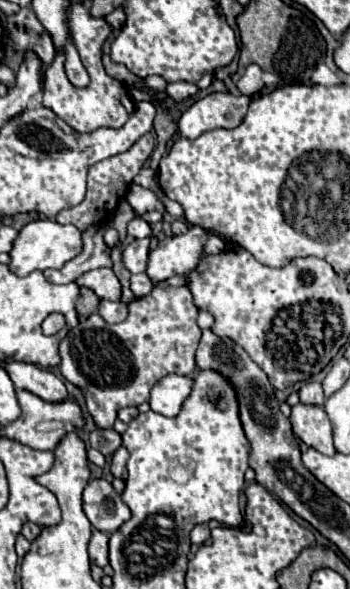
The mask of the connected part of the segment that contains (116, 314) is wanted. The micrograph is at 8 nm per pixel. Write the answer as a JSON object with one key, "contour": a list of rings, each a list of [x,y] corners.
{"contour":[[[100,301],[98,313],[108,323],[120,323],[120,321],[126,319],[128,307],[126,307],[126,303],[120,303],[120,301],[118,303],[114,303],[114,301]]]}

